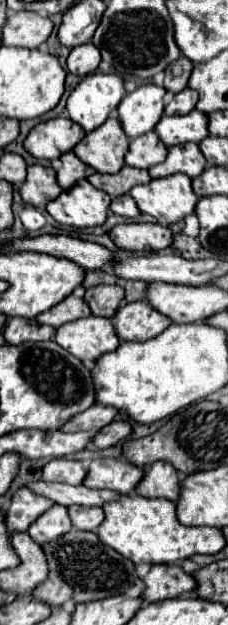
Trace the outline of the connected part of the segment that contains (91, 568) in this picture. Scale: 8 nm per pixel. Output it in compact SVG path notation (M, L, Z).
M70 529L60 539L54 539L52 543L42 545L42 551L48 559L48 579L36 587L30 595L34 599L40 599L42 603L48 603L50 607L60 607L66 601L84 603L84 601L96 601L106 599L116 593L124 593L138 577L134 571L134 563L126 557L122 557L112 547L100 543L96 533L86 533L78 529Z

